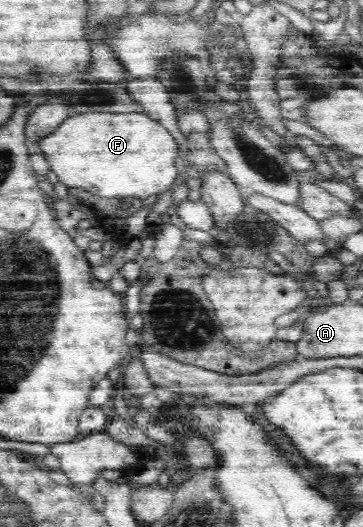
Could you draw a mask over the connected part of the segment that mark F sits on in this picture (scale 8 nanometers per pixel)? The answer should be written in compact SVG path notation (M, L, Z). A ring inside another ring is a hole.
M85 113L85 115L77 115L77 117L67 117L65 121L61 122L55 130L51 131L49 135L45 135L39 139L39 151L43 153L47 163L51 166L51 171L56 173L58 181L63 182L67 188L81 188L90 191L93 195L104 197L104 198L125 198L125 197L136 197L137 199L147 199L151 195L160 195L169 191L171 185L175 183L175 178L179 171L175 166L175 161L179 157L179 142L175 140L168 130L166 130L158 121L149 119L144 113Z

